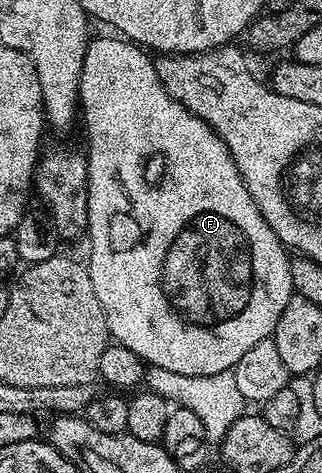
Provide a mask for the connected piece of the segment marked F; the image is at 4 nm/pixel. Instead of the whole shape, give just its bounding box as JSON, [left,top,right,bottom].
[79,34,294,374]

